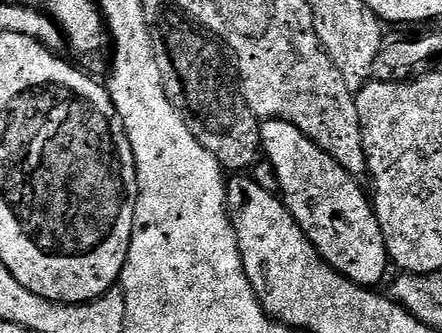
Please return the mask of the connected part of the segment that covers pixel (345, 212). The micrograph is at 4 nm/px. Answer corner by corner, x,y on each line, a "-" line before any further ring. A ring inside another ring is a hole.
265,120
260,127
260,143
263,156
265,158
268,156
272,160
272,169
276,172
276,181
280,184
279,192
282,194
284,204
292,212
292,218
304,228
305,233
316,244
320,254
352,281
369,287
379,286
384,272
390,269
388,242
386,230
380,223
377,210
373,202
372,205
368,202
363,187
335,161
337,158
333,154
320,148
301,129
288,121

